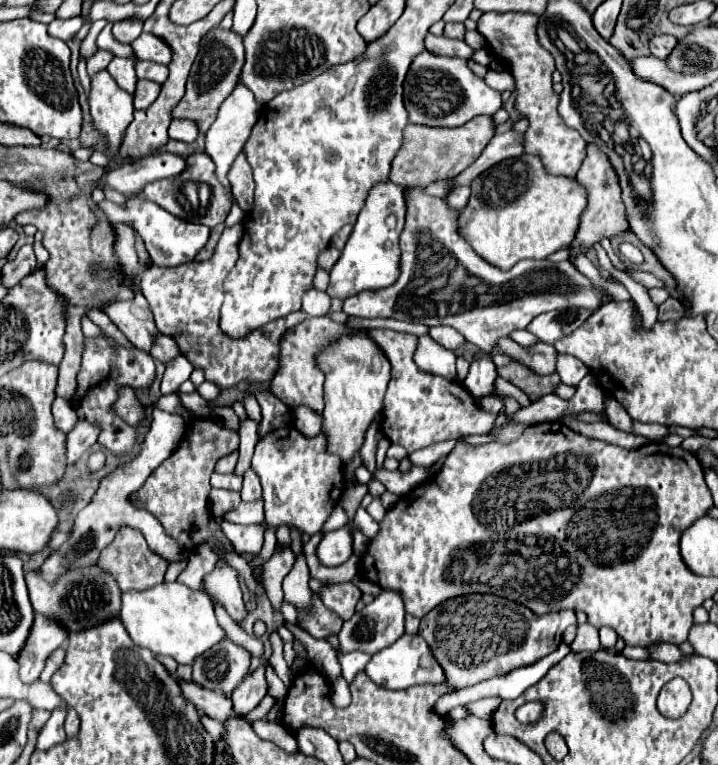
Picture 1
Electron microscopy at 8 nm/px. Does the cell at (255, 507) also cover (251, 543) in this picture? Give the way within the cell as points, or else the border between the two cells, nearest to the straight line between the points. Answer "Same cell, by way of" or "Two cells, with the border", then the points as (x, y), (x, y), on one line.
Two cells, with the border (224, 518), (225, 520), (233, 521), (242, 525), (249, 525), (254, 523), (265, 524)

